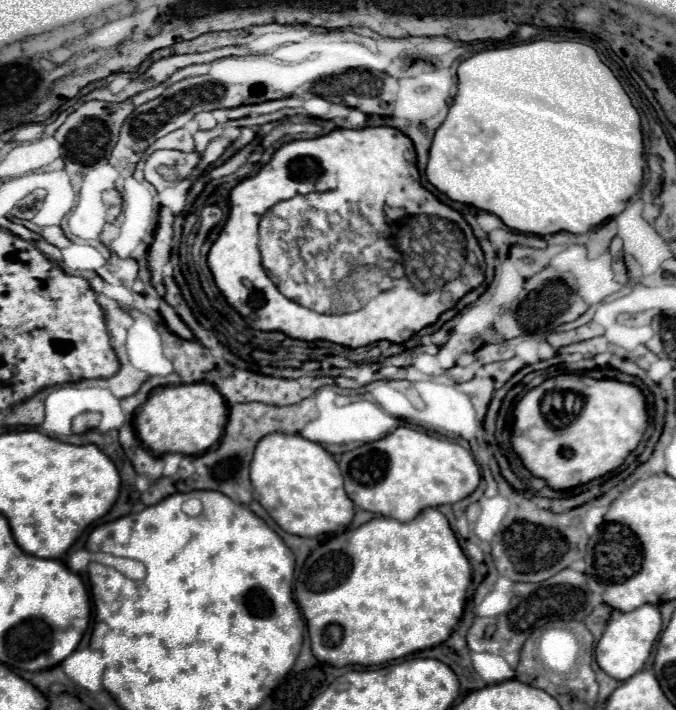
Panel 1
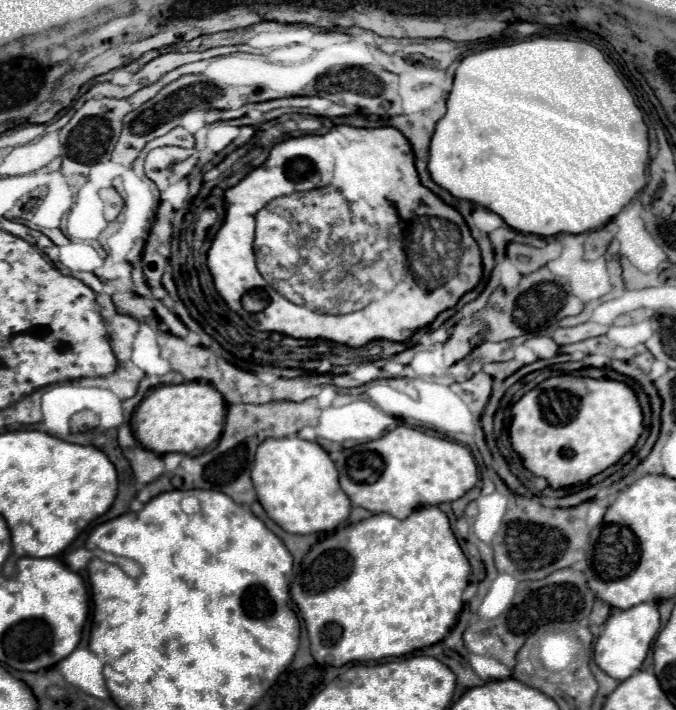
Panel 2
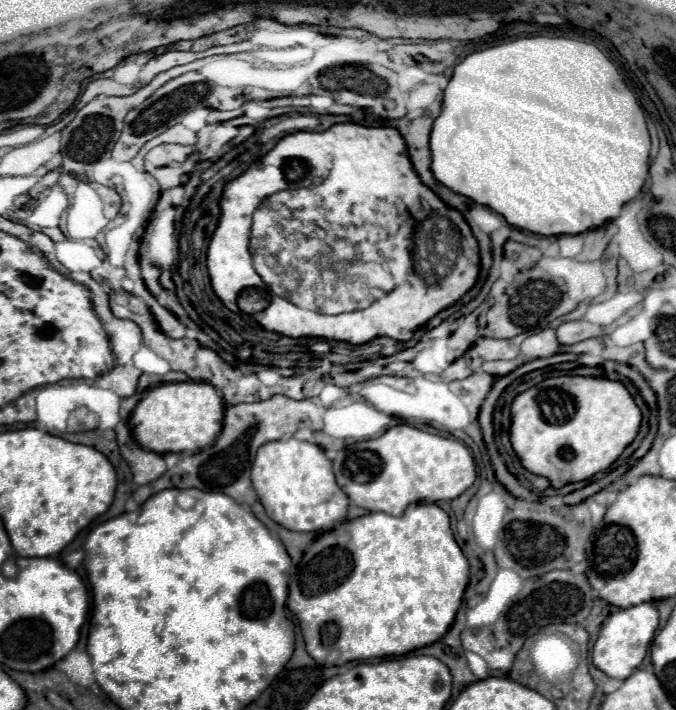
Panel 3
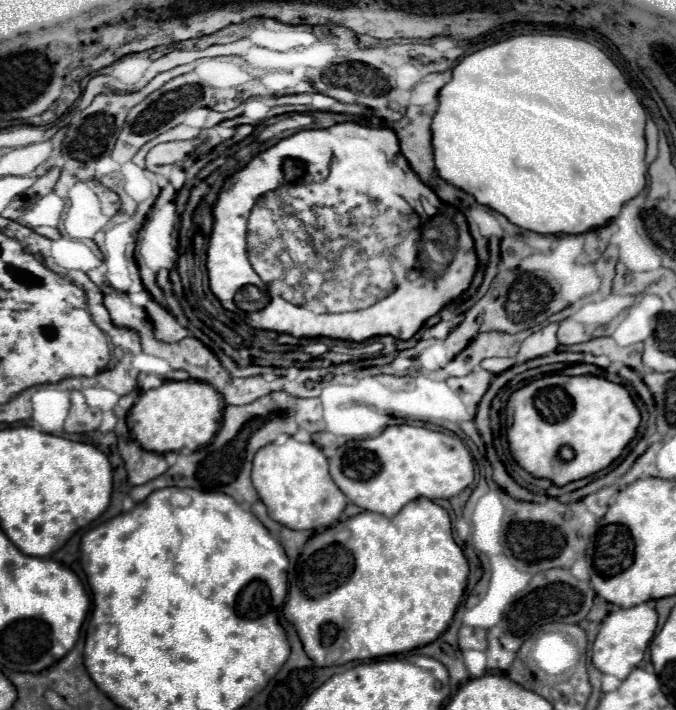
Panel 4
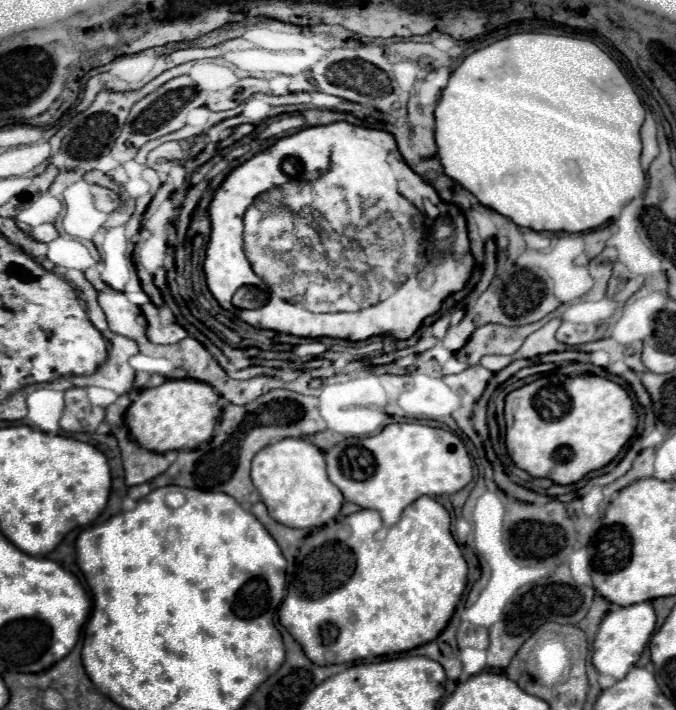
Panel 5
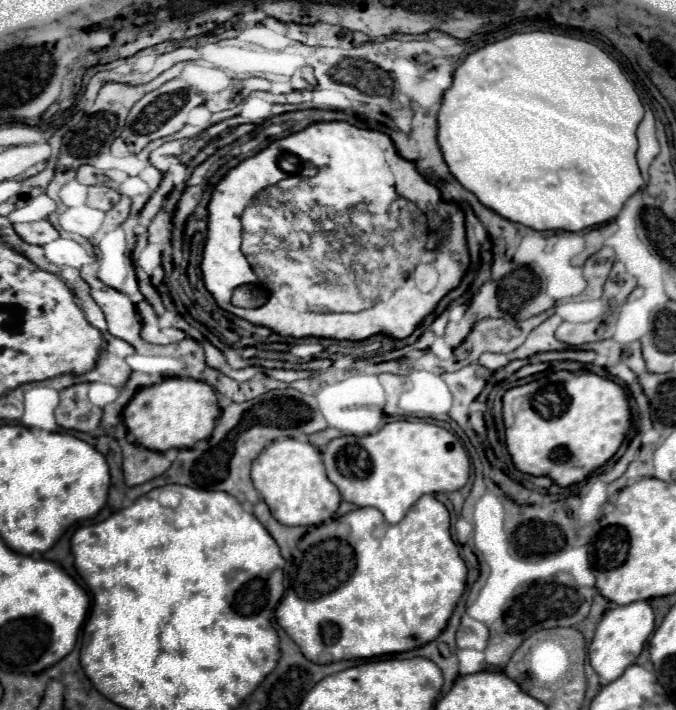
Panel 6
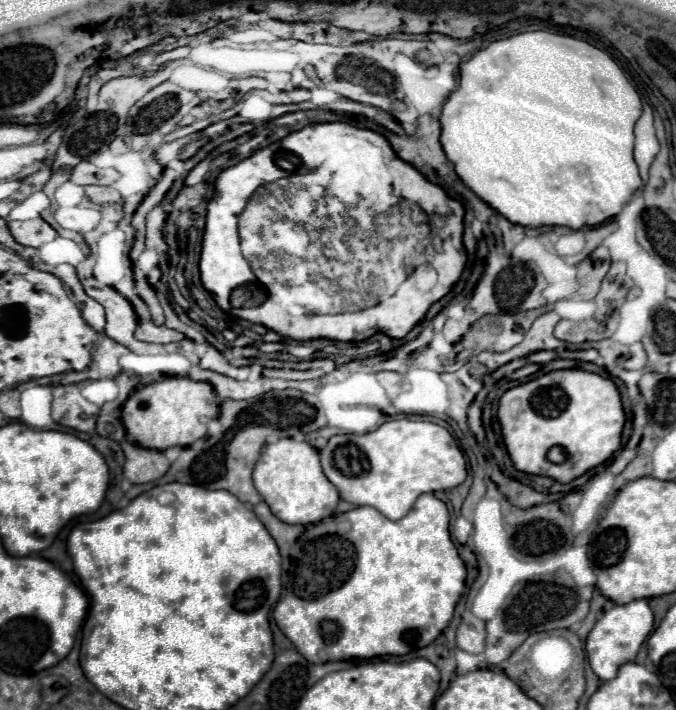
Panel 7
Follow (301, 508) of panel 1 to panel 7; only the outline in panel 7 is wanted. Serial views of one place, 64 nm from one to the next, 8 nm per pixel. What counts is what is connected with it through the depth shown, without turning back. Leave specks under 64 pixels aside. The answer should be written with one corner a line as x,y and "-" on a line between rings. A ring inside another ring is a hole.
292,438
278,440
264,448
258,464
254,466
254,486
270,506
272,514
288,524
320,522
334,514
340,500
336,486
332,492
332,484
328,484
328,480
324,480
324,472
320,472
318,450
308,442
296,442

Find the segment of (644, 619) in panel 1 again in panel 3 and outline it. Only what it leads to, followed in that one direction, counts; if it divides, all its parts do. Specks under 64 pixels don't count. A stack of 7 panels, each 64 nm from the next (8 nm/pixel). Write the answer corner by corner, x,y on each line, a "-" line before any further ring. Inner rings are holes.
644,602
626,610
612,612
602,624
598,640
592,648
594,666
612,678
626,680
642,664
648,652
648,646
656,634
656,628
658,628
658,610
652,602

